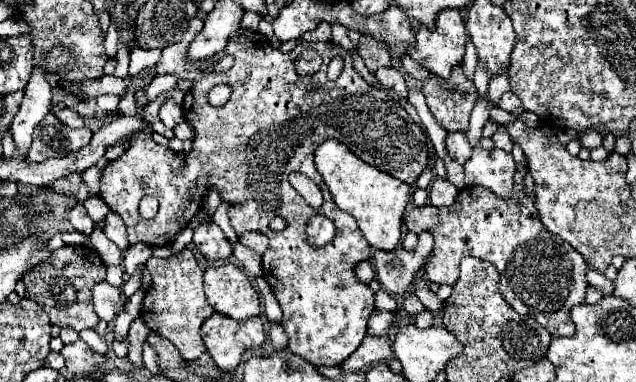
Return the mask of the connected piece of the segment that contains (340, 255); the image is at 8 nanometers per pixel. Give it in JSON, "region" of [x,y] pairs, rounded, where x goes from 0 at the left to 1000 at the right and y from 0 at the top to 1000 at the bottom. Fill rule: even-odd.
{"region":[[[302,47],[299,52],[299,73],[292,79],[286,110],[264,120],[255,131],[255,152],[245,168],[245,188],[248,194],[270,194],[277,204],[296,204],[305,215],[302,236],[289,251],[286,267],[286,288],[289,288],[289,309],[296,314],[299,330],[305,330],[308,356],[302,361],[302,387],[299,398],[274,398],[270,387],[258,387],[248,382],[241,369],[237,348],[231,340],[214,346],[214,356],[204,356],[204,382],[201,393],[195,393],[195,403],[176,424],[167,429],[167,440],[160,445],[160,471],[157,471],[157,518],[173,539],[173,550],[179,550],[182,560],[192,565],[198,597],[201,597],[201,628],[204,639],[239,639],[239,644],[255,644],[255,639],[267,639],[277,613],[292,597],[292,586],[305,571],[305,560],[318,545],[324,503],[330,487],[336,487],[349,518],[349,529],[358,534],[371,534],[368,545],[358,545],[358,565],[365,581],[365,597],[374,613],[384,607],[412,607],[425,623],[425,644],[421,654],[412,665],[412,702],[415,702],[415,728],[418,738],[428,749],[428,764],[447,817],[447,838],[443,853],[456,885],[456,921],[475,932],[478,942],[491,948],[494,958],[531,958],[538,953],[572,890],[575,880],[575,848],[579,832],[588,812],[588,759],[582,759],[579,743],[569,743],[560,733],[557,723],[557,696],[575,675],[582,675],[582,644],[575,639],[572,618],[566,613],[566,597],[560,592],[560,576],[550,560],[541,560],[538,550],[528,550],[528,534],[522,529],[522,508],[516,508],[516,492],[509,487],[509,476],[503,471],[503,461],[497,461],[497,429],[494,429],[494,393],[516,361],[525,361],[531,372],[541,372],[544,382],[550,382],[550,393],[572,424],[579,424],[582,435],[638,476],[638,482],[651,482],[657,471],[657,461],[673,440],[673,387],[670,387],[670,361],[667,346],[657,325],[651,325],[651,314],[642,304],[642,293],[629,277],[629,267],[623,267],[619,257],[613,257],[604,236],[594,236],[588,225],[582,225],[553,173],[553,152],[547,141],[547,131],[519,115],[519,110],[475,110],[465,131],[447,141],[437,126],[431,126],[425,110],[418,110],[418,99],[403,84],[403,79],[387,79],[377,73],[371,79],[371,89],[365,89],[365,99],[358,105],[355,126],[346,141],[365,141],[368,147],[368,173],[365,183],[358,183],[349,199],[327,199],[318,194],[314,183],[324,178],[327,168],[343,157],[343,141],[330,157],[324,152],[321,168],[302,162],[302,173],[296,173],[296,162],[289,162],[289,152],[296,152],[296,120],[305,105],[305,94],[318,79],[318,52],[314,47]],[[475,126],[494,126],[500,141],[509,147],[506,157],[506,178],[494,194],[494,199],[472,199],[462,183],[462,147],[469,147],[469,136]],[[528,147],[541,152],[541,188],[535,194],[535,204],[528,215],[519,215],[513,204],[513,178],[516,162]],[[346,215],[355,215],[365,225],[365,257],[352,283],[333,283],[327,272],[327,236]],[[484,220],[503,220],[503,236],[484,241],[481,225]],[[459,450],[472,450],[484,466],[491,466],[506,508],[509,508],[509,534],[503,545],[487,545],[478,518],[456,487],[453,461]],[[223,513],[242,513],[252,529],[252,550],[239,576],[223,576],[220,555],[217,555],[217,529],[223,524]],[[494,560],[506,560],[516,565],[525,592],[528,592],[528,613],[522,623],[522,634],[516,634],[509,649],[497,649],[487,644],[481,628],[481,581],[487,565]],[[431,565],[443,565],[450,576],[450,597],[447,607],[428,607],[425,602],[425,576]]]}

